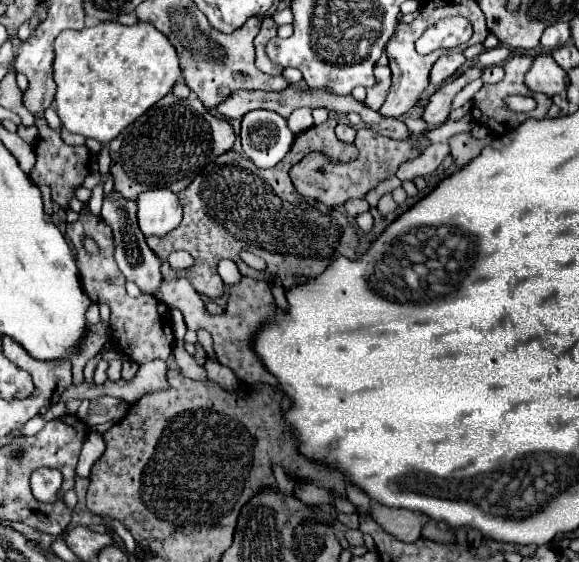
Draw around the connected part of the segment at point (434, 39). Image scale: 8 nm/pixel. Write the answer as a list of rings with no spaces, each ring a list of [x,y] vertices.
[[[450,17],[430,25],[416,41],[416,51],[426,55],[436,49],[452,49],[472,37],[472,25],[464,17]]]

